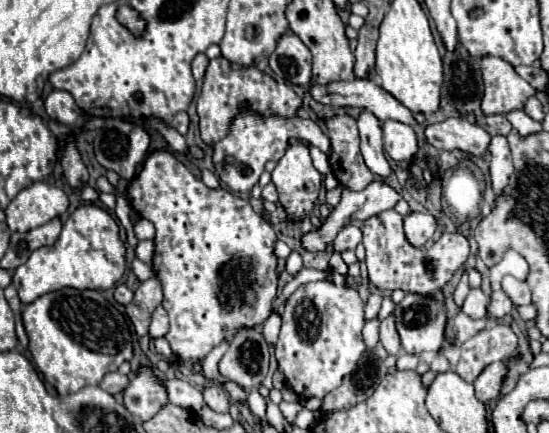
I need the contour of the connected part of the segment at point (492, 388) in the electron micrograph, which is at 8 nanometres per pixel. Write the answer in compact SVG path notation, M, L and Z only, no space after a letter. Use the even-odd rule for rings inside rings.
M494 362L494 364L486 366L482 370L482 374L474 380L476 398L480 402L484 402L484 404L490 402L490 400L494 400L494 398L498 398L504 376L506 376L506 364L504 362Z

